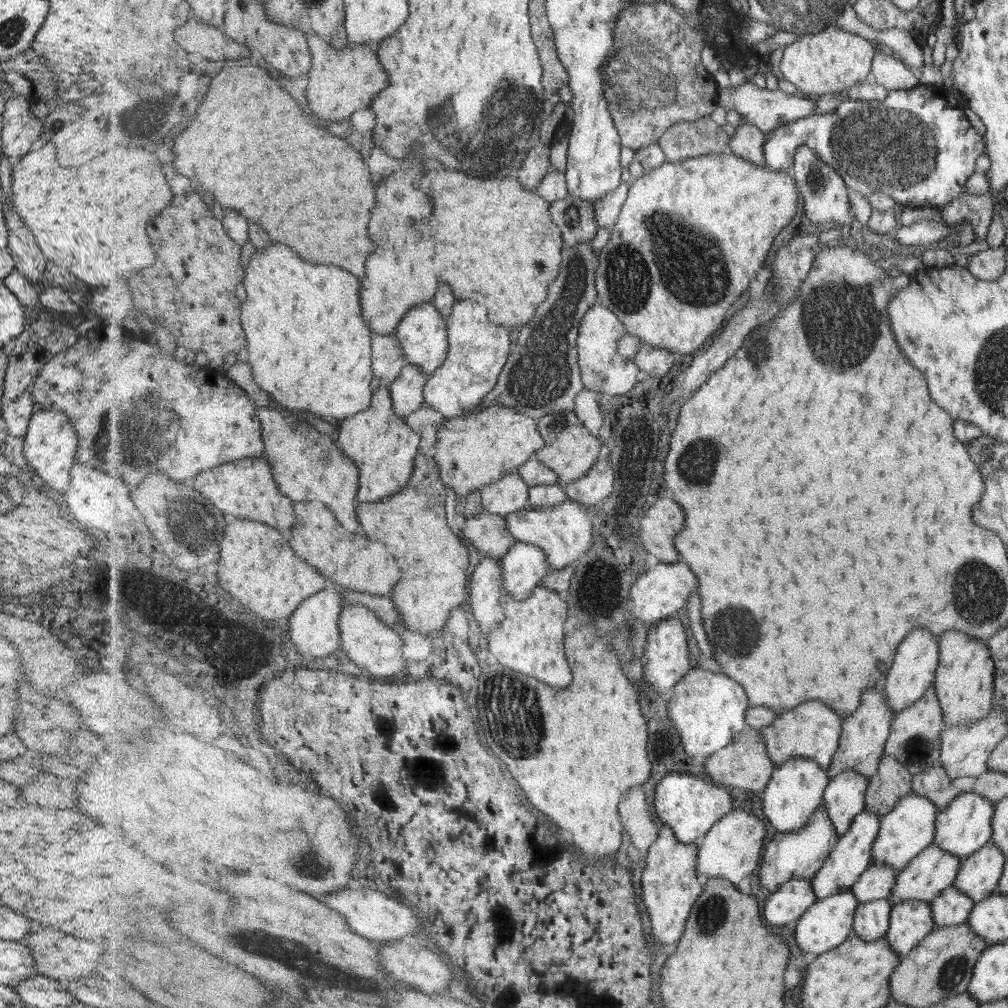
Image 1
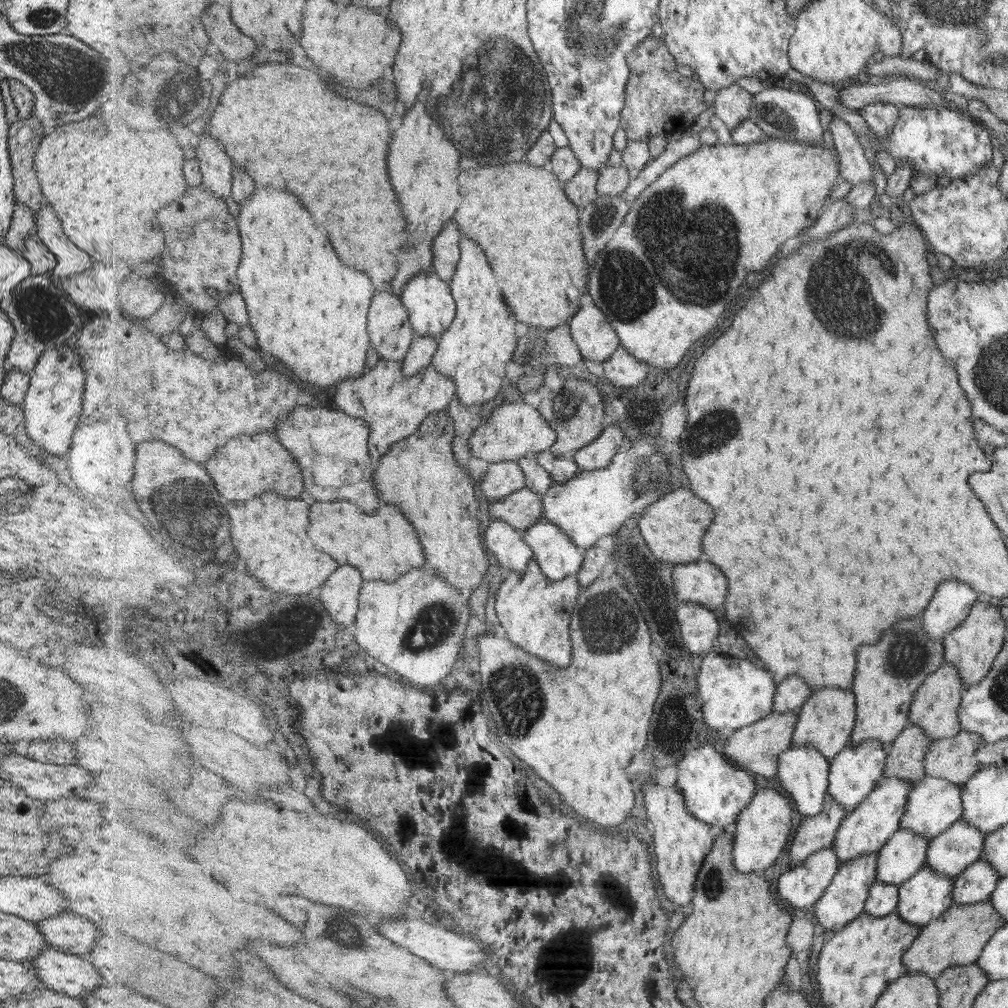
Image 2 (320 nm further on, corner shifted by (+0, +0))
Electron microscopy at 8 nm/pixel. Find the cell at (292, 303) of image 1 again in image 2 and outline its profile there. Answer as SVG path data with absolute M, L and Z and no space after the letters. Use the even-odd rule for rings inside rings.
M267 186L259 188L249 200L243 202L241 206L241 214L237 216L238 227L240 228L242 238L243 255L240 267L238 268L238 279L240 280L240 293L246 303L248 312L247 323L251 326L256 337L259 338L259 349L263 352L267 350L268 353L277 357L277 360L289 368L290 372L293 372L293 376L297 376L305 383L313 384L313 388L321 388L321 392L324 394L327 388L335 386L337 388L344 379L350 379L351 377L363 377L365 374L365 362L367 362L367 352L369 347L372 346L372 338L368 331L368 318L370 308L372 307L373 297L375 294L375 286L371 282L371 278L351 266L347 266L339 254L335 252L331 240L327 238L325 232L317 232L319 226L315 224L313 216L307 212L307 208L301 204L301 200L297 196L293 196L289 190L269 190Z

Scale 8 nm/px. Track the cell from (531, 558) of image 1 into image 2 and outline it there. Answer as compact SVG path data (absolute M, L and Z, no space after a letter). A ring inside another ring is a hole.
M544 515L526 530L524 539L532 546L533 559L552 581L575 575L584 564L585 553L572 536Z

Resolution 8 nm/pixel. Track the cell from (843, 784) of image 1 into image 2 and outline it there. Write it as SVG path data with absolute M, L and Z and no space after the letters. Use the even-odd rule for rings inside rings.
M867 739L858 745L849 744L838 756L831 759L830 785L828 792L841 803L849 813L853 812L883 779L891 745L883 744L879 739Z

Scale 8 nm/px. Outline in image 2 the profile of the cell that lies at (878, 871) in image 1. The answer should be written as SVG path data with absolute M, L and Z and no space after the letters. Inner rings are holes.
M900 829L882 848L877 866L877 882L902 885L927 863L930 840L909 829Z

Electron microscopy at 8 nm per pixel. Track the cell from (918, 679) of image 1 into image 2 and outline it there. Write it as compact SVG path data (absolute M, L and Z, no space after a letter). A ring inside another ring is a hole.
M947 580L941 584L933 604L925 610L925 630L933 642L944 644L945 635L967 618L977 598L977 592L964 582Z

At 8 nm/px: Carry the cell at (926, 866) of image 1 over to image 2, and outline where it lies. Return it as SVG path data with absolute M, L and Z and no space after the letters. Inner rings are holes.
M961 818L929 844L927 863L941 876L955 878L980 859L984 848L983 834Z

